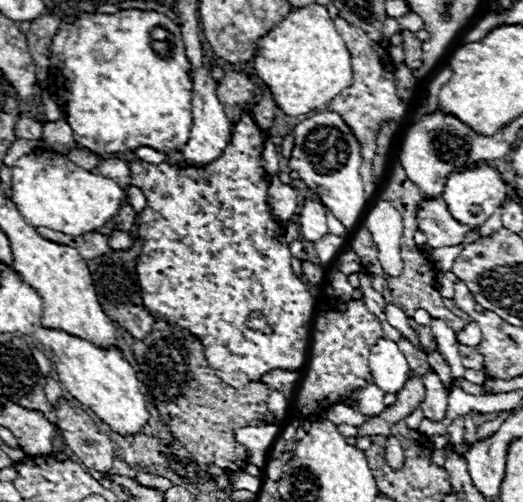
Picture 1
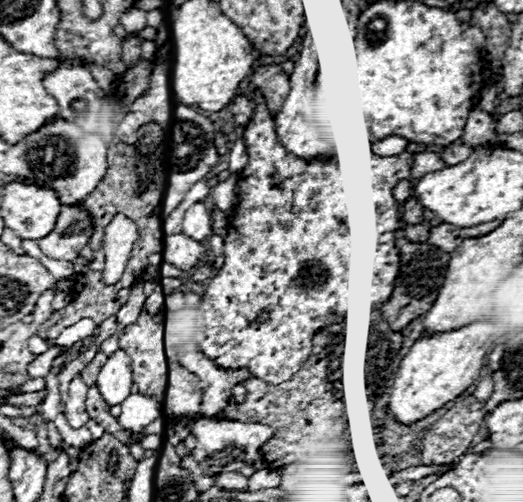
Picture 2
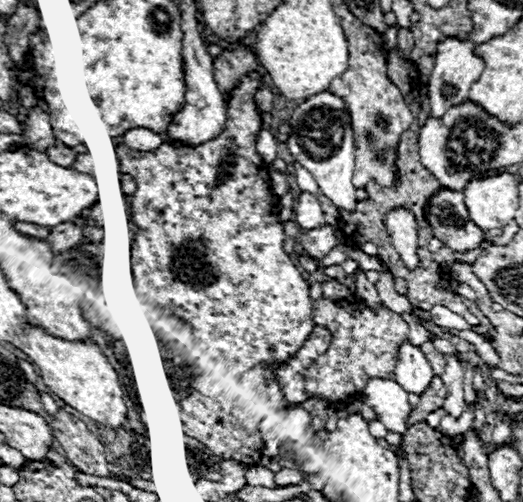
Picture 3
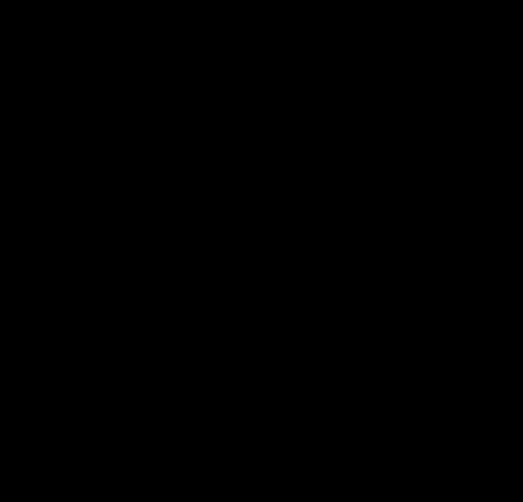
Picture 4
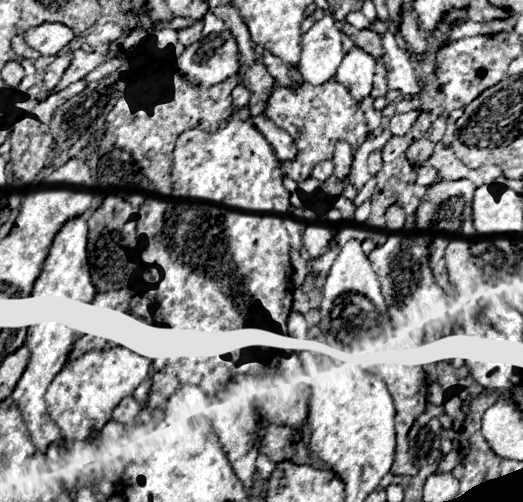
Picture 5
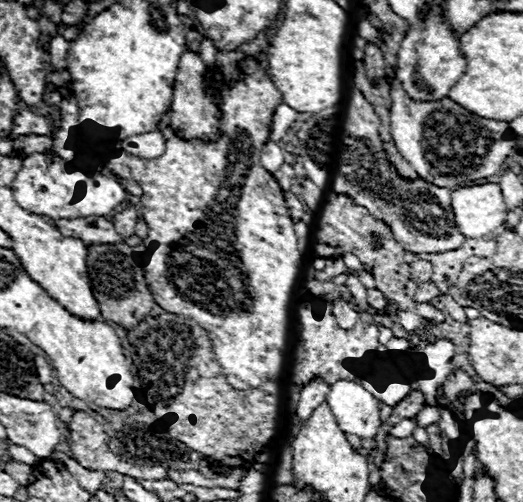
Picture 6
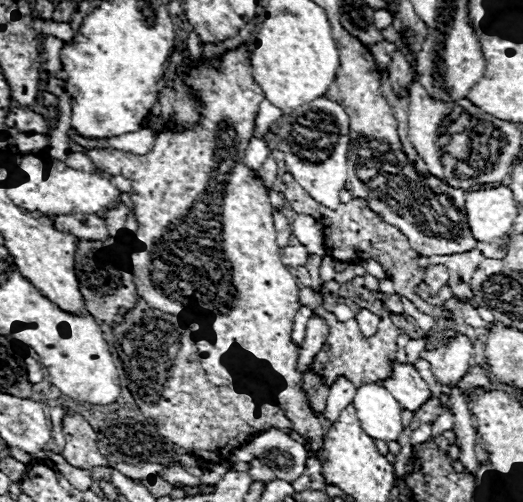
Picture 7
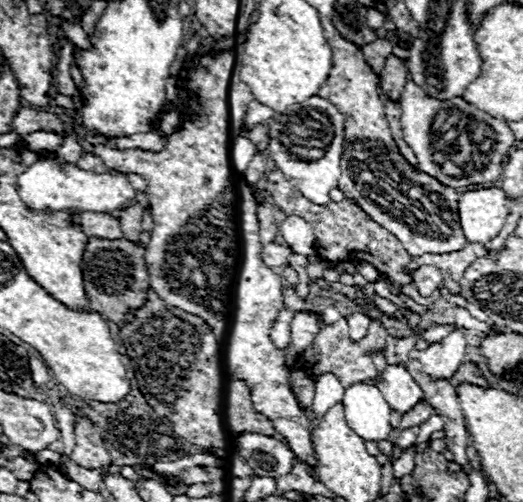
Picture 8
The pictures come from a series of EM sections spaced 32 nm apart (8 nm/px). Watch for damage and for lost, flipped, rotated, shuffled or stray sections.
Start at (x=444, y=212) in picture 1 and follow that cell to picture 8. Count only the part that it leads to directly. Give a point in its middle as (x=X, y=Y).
(x=425, y=215)

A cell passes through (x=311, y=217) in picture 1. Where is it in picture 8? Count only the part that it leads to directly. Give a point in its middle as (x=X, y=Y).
(x=297, y=234)

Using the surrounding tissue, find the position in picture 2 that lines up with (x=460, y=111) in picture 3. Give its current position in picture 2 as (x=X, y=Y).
(x=65, y=123)

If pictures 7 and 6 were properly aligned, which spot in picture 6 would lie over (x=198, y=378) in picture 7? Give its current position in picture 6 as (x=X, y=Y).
(x=215, y=381)

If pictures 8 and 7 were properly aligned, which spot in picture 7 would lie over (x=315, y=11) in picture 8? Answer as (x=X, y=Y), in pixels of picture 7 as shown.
(x=324, y=11)

